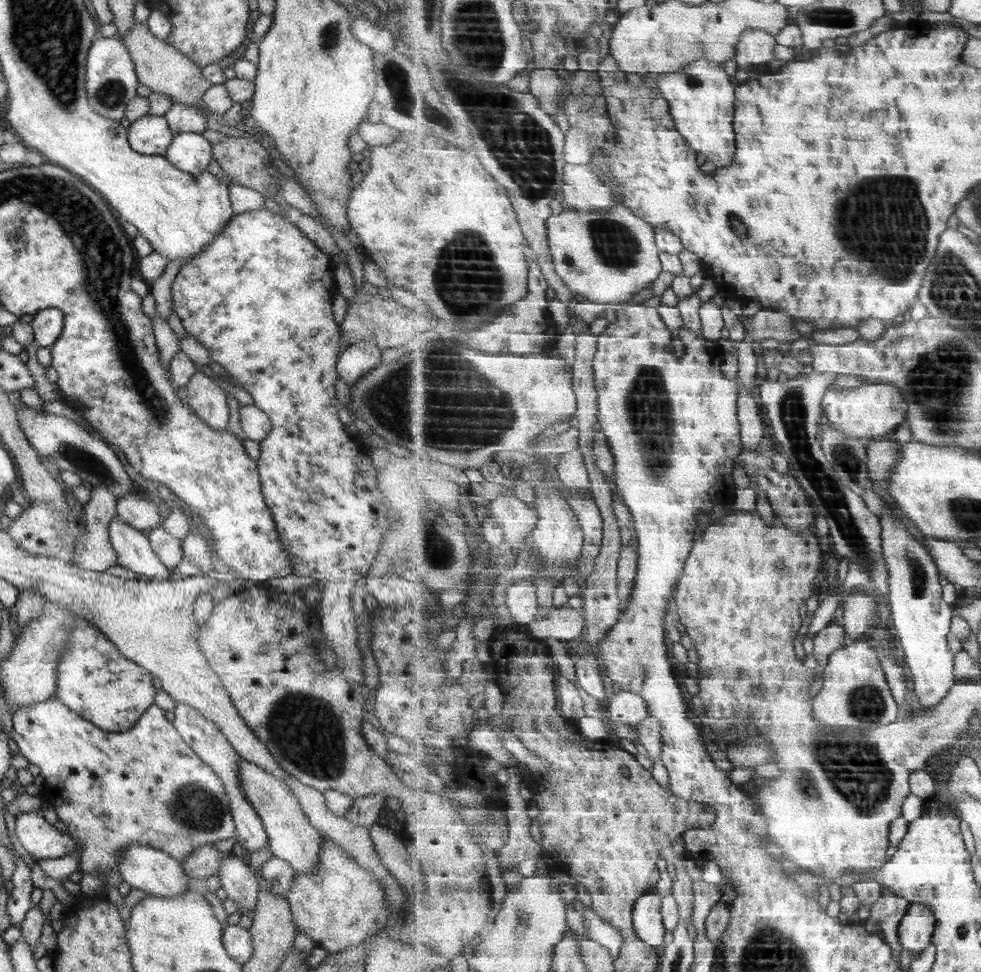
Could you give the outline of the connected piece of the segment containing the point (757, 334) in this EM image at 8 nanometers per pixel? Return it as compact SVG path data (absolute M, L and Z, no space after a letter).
M761 308L753 316L745 317L743 322L747 330L747 335L751 335L756 342L767 340L767 338L773 338L773 340L777 340L779 343L791 343L793 340L797 340L797 338L801 337L799 332L793 328L793 318L786 315L784 312L773 309Z

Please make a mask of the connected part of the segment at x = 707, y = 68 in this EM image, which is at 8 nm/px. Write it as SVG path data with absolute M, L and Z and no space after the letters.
M699 59L688 64L679 72L661 74L657 84L662 95L670 103L678 131L686 138L689 146L699 154L713 156L710 162L717 169L731 166L735 160L736 87L723 65L709 59Z

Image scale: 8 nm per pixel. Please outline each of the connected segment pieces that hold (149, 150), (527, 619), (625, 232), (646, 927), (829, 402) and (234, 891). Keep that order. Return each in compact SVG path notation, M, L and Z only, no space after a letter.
M151 114L131 122L126 133L131 150L145 156L164 155L173 137L165 119Z
M521 579L507 587L506 594L506 606L514 622L528 626L537 620L540 603L534 581Z
M623 203L607 213L562 212L547 219L550 249L557 274L578 299L623 304L647 294L663 270L656 232L646 219Z
M654 891L638 898L634 908L634 930L639 939L653 946L663 947L665 944L666 926L662 916L662 896Z
M864 381L859 388L828 390L824 395L823 410L835 430L851 438L868 441L892 435L897 430L897 426L905 425L908 416L908 404L898 386L873 384L867 381Z
M230 853L220 858L216 875L226 898L235 902L239 911L254 912L260 888L254 870Z

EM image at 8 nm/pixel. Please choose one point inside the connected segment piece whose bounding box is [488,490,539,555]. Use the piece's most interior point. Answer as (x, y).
(518, 518)

